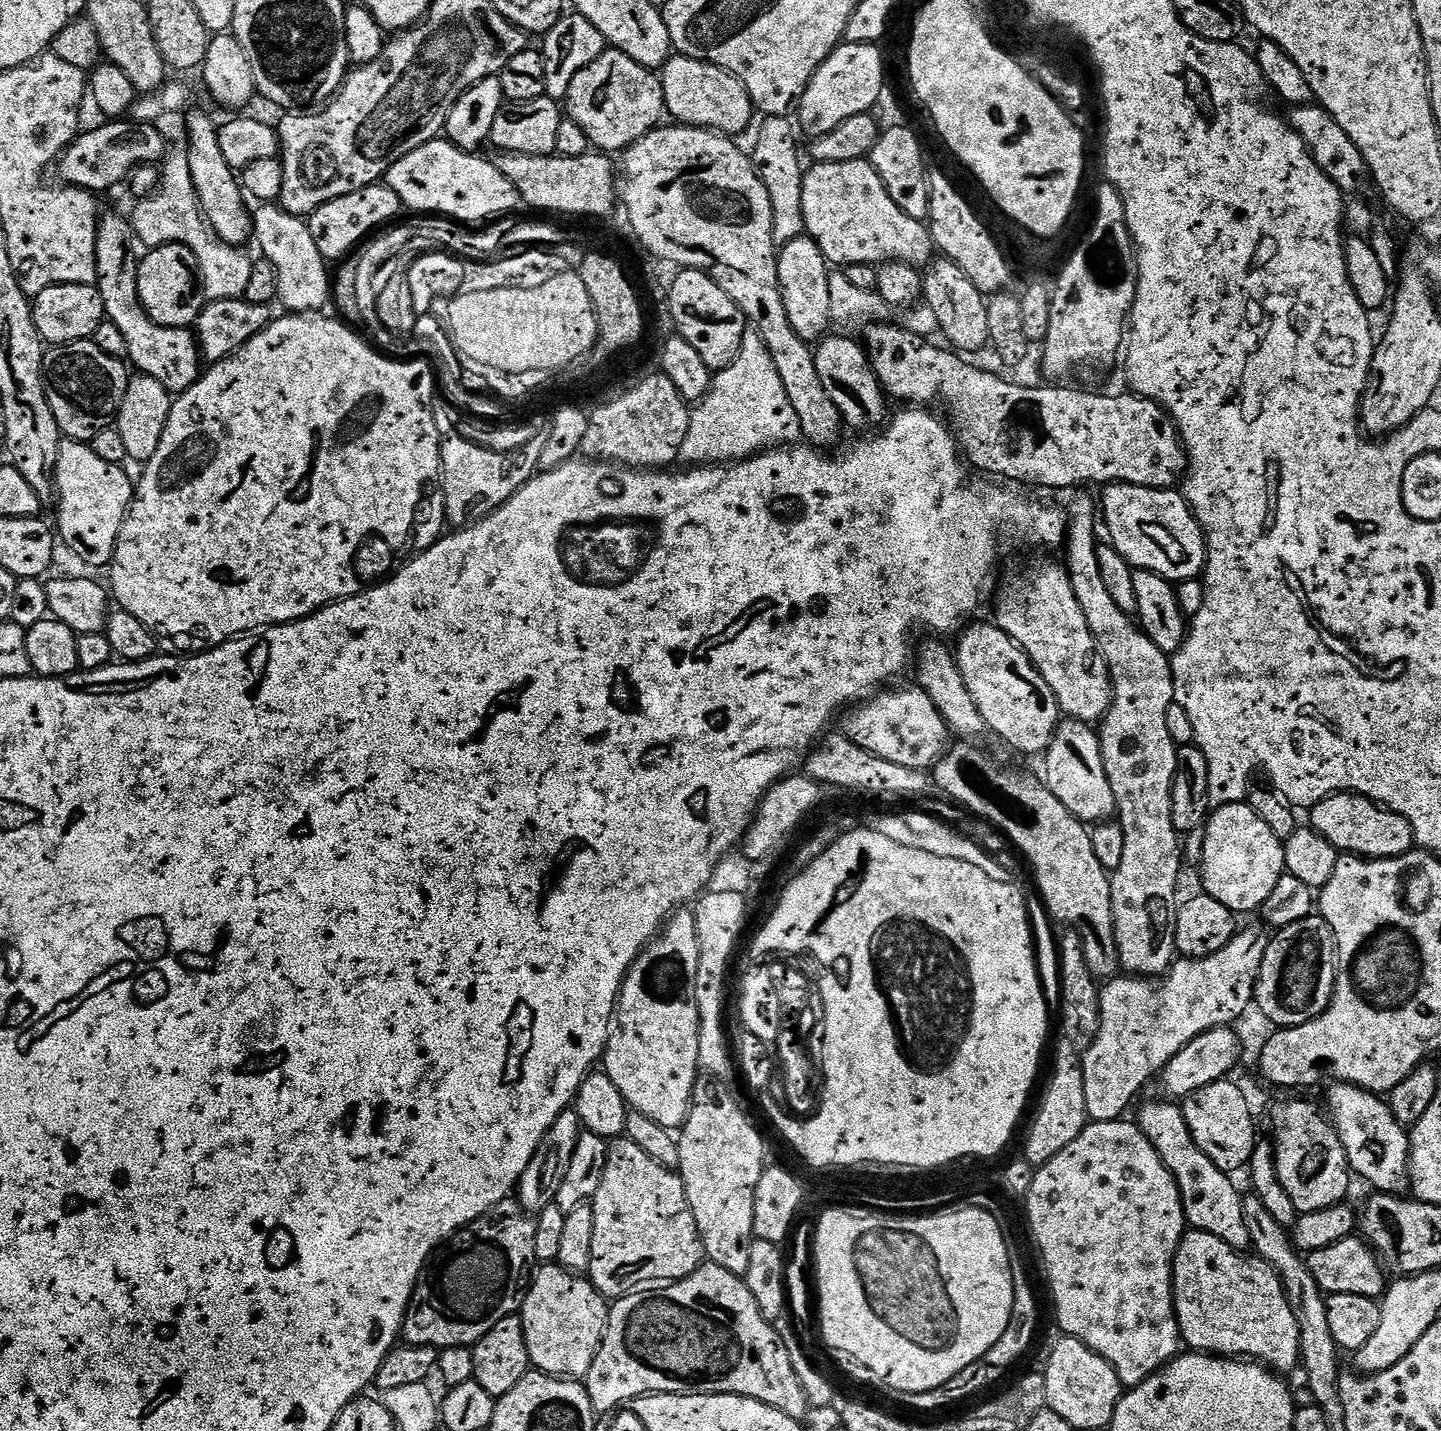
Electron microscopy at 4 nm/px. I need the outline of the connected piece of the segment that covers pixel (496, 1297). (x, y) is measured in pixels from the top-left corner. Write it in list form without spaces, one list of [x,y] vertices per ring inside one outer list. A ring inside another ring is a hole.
[[[531,1215],[504,1216],[493,1224],[477,1222],[451,1236],[424,1265],[416,1280],[412,1302],[404,1316],[402,1336],[407,1343],[430,1346],[437,1350],[474,1346],[483,1336],[490,1334],[502,1318],[521,1311],[526,1289],[530,1283],[530,1269],[536,1260],[532,1239],[537,1221]]]

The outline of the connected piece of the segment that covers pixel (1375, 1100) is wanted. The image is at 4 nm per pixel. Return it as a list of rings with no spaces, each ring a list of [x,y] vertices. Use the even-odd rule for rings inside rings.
[[[1332,1084],[1327,1089],[1328,1112],[1330,1123],[1340,1137],[1345,1154],[1348,1155],[1348,1167],[1353,1173],[1357,1172],[1368,1184],[1376,1187],[1380,1194],[1400,1194],[1406,1188],[1406,1173],[1410,1168],[1410,1136],[1403,1124],[1394,1118],[1392,1109],[1388,1107],[1387,1099],[1381,1098],[1377,1093],[1368,1092],[1353,1084]]]

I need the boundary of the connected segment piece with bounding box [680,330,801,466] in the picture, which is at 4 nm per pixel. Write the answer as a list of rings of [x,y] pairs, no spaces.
[[[748,330],[738,358],[713,375],[710,390],[691,409],[680,460],[688,466],[720,466],[775,450],[800,435],[798,414],[794,414],[794,406],[786,398],[786,386],[778,378],[774,358],[770,358],[770,350],[759,334]]]

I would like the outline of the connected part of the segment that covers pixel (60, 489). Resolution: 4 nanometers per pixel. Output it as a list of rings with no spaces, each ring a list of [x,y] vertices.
[[[65,439],[60,446],[60,453],[56,459],[56,470],[54,473],[54,488],[58,493],[58,500],[60,496],[60,528],[58,527],[58,536],[61,541],[63,541],[66,546],[70,546],[73,557],[77,561],[80,560],[84,564],[89,564],[92,568],[104,568],[107,569],[112,562],[112,555],[116,553],[116,543],[118,542],[118,534],[122,530],[124,525],[124,520],[128,516],[128,510],[132,506],[132,498],[134,495],[134,480],[124,473],[125,469],[118,464],[111,464],[110,462],[102,462],[102,458],[98,458],[98,454],[94,454],[94,450],[87,443],[78,440]]]

